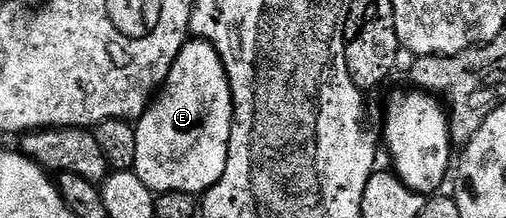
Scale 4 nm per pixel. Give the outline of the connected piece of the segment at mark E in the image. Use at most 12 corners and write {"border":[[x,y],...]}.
{"border":[[189,40],[135,123],[134,173],[203,195],[226,172],[232,89]]}

